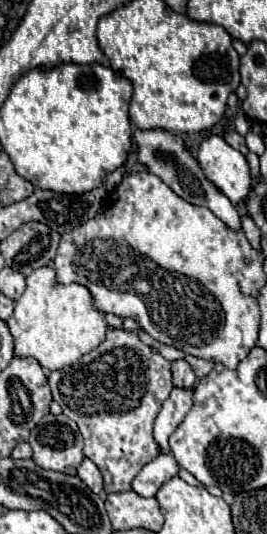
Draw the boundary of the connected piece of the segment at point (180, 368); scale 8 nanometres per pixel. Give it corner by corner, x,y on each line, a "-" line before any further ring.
177,359
171,363
171,373
173,373
173,385
175,387
193,387
197,377
191,369
191,365
185,359

